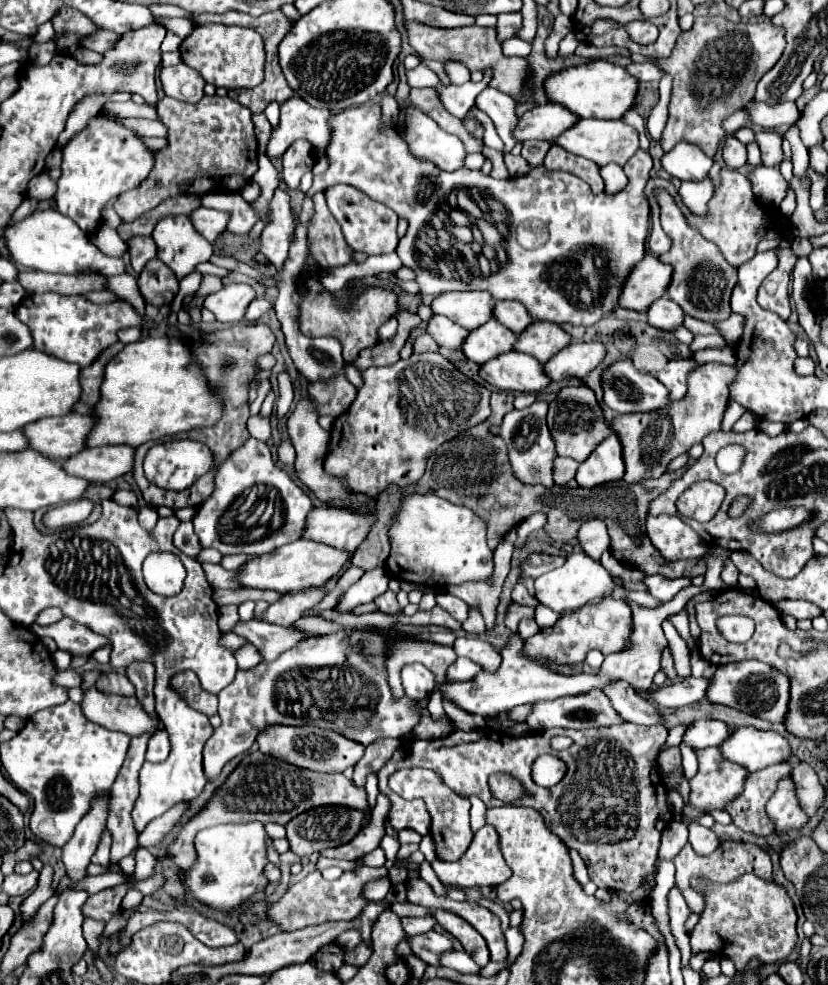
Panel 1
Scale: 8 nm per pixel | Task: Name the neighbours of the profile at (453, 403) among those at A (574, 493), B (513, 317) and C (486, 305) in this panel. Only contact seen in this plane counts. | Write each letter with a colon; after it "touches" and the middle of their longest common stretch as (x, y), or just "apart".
A: touches (450, 440)
B: apart
C: apart

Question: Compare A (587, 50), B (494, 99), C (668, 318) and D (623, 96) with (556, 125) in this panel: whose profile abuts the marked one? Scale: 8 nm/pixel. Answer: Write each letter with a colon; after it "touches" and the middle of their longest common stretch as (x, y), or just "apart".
A: apart
B: touches (512, 132)
C: apart
D: touches (566, 107)

